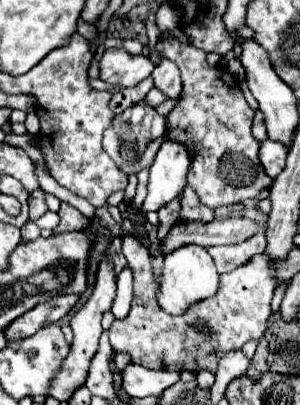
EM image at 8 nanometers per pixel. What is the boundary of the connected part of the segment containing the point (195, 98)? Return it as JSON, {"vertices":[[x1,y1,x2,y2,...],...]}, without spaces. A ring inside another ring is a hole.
{"vertices":[[177,39,171,43,157,43,155,51,175,61,181,71,183,93,175,109,167,115,167,129,169,129,169,135,179,135,179,141,185,143,191,153,193,163,191,163,187,181,197,191,201,203,209,207,235,205,245,199,255,199,261,191,269,189,273,185,273,179,267,177,267,173,263,173,263,165,259,165,259,155,257,155,257,141,251,135,253,109,245,101,235,75,231,75,223,67,209,67,205,61,205,51,191,45,183,45]]}

